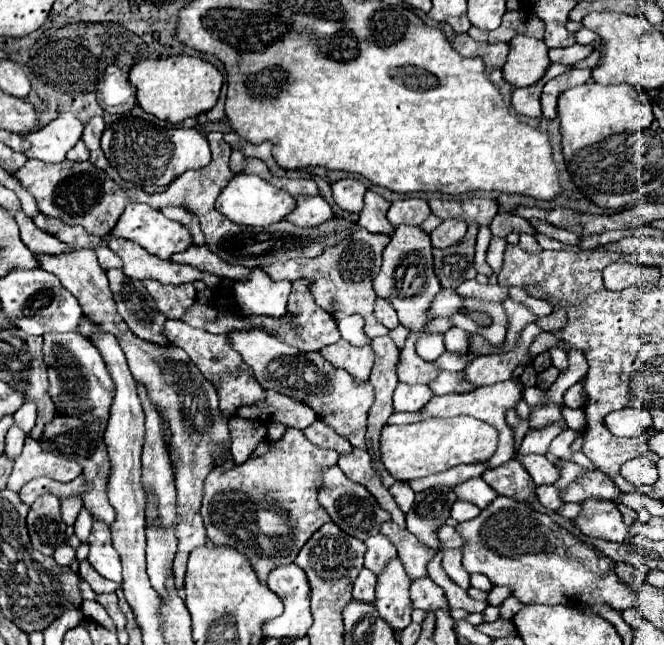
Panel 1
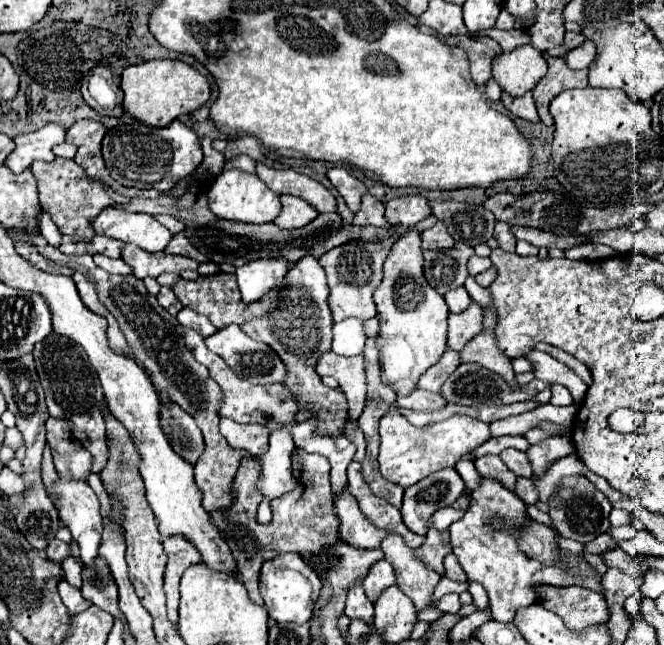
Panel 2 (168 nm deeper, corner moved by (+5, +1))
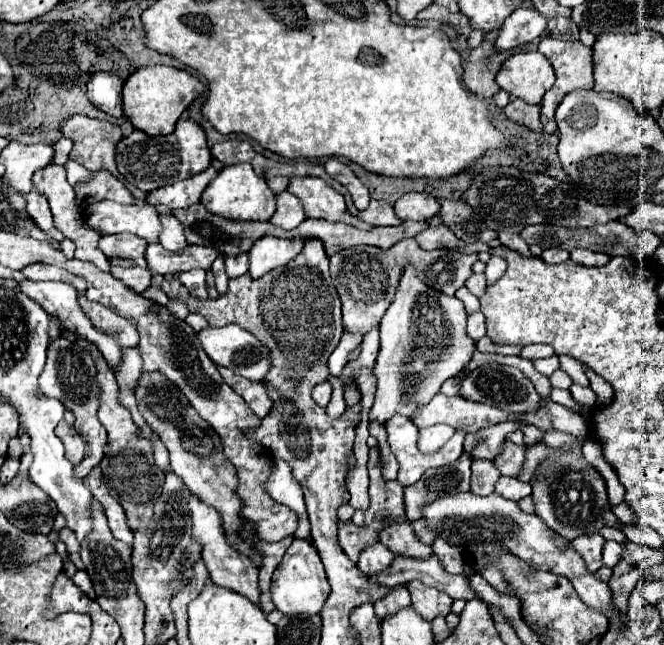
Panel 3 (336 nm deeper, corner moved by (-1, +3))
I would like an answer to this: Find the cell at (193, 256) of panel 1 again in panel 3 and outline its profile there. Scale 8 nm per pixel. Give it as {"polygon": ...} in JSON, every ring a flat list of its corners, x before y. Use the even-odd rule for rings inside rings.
{"polygon":[[162,211,160,213,160,221,162,221,162,235,160,235,160,245,164,245,164,249,168,251,182,251,188,247,186,237,184,237,184,229,182,223,176,221,176,217,170,211]]}

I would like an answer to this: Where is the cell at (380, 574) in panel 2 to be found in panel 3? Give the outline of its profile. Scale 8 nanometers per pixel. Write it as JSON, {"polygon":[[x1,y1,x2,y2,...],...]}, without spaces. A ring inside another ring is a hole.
{"polygon":[[396,585,382,599,374,601,374,611,376,611,376,617,382,621,384,617,394,615,396,611,400,611,402,607,408,607,408,605,410,605,410,593,408,593,406,585]]}

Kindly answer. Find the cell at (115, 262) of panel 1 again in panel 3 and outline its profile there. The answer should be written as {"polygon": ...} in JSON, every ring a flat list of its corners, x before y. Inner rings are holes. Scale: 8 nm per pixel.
{"polygon":[[112,265,112,275,116,279,122,279,126,285,130,285,134,291,144,291,150,285,150,277,152,273,148,269,142,269,138,265,134,267,120,267,120,265]]}

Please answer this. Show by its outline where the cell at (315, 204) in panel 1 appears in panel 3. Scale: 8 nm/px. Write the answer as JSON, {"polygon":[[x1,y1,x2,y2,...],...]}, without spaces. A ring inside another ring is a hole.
{"polygon":[[288,191,278,193,276,199,278,199,278,209,272,215,270,223,276,227,282,227,282,229,296,229,306,219,302,203,298,201,298,197,294,197]]}

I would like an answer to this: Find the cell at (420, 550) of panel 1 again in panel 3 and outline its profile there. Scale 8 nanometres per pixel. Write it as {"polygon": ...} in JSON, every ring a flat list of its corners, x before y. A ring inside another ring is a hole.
{"polygon":[[408,581,406,587,410,589,412,595,412,607,428,621,432,621,438,615,448,615,450,613,450,605,452,605,452,597,424,585,422,581]]}

